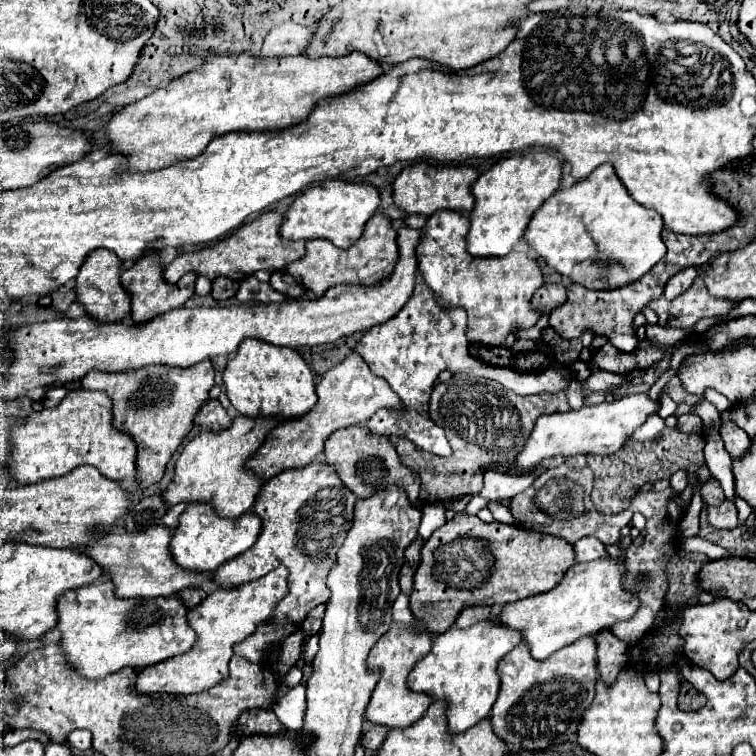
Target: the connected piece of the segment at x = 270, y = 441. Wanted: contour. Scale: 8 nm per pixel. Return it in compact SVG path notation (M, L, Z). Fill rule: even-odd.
M351 354L343 362L333 366L317 384L317 402L307 414L283 420L281 426L277 426L267 436L259 452L249 460L249 468L255 470L261 478L269 480L287 468L305 466L323 452L325 438L329 438L333 430L345 426L365 426L369 418L381 408L403 410L405 406L401 406L401 398L397 398L397 394L383 378L373 376L367 362L359 354Z

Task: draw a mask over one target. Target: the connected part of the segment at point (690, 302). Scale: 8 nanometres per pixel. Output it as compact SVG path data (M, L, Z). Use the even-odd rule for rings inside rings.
M701 276L695 278L693 286L675 300L657 298L649 302L649 308L659 316L661 326L675 326L681 330L691 330L703 318L723 318L727 316L735 304L727 302L727 298L713 298L705 290L705 282Z

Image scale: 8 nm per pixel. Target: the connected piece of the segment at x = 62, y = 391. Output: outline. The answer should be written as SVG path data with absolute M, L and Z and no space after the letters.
M51 388L51 390L47 390L47 394L45 394L45 406L47 408L53 408L53 406L57 406L63 398L65 398L65 394L69 394L69 390L67 388Z

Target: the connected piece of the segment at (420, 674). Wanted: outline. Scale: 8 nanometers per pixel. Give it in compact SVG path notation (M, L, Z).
M493 618L481 620L465 630L451 626L447 632L441 632L433 638L431 652L413 666L407 684L415 692L425 692L433 698L447 700L449 732L465 732L489 716L501 686L497 678L497 664L517 644L521 644L521 634L501 626L501 622L493 622Z

